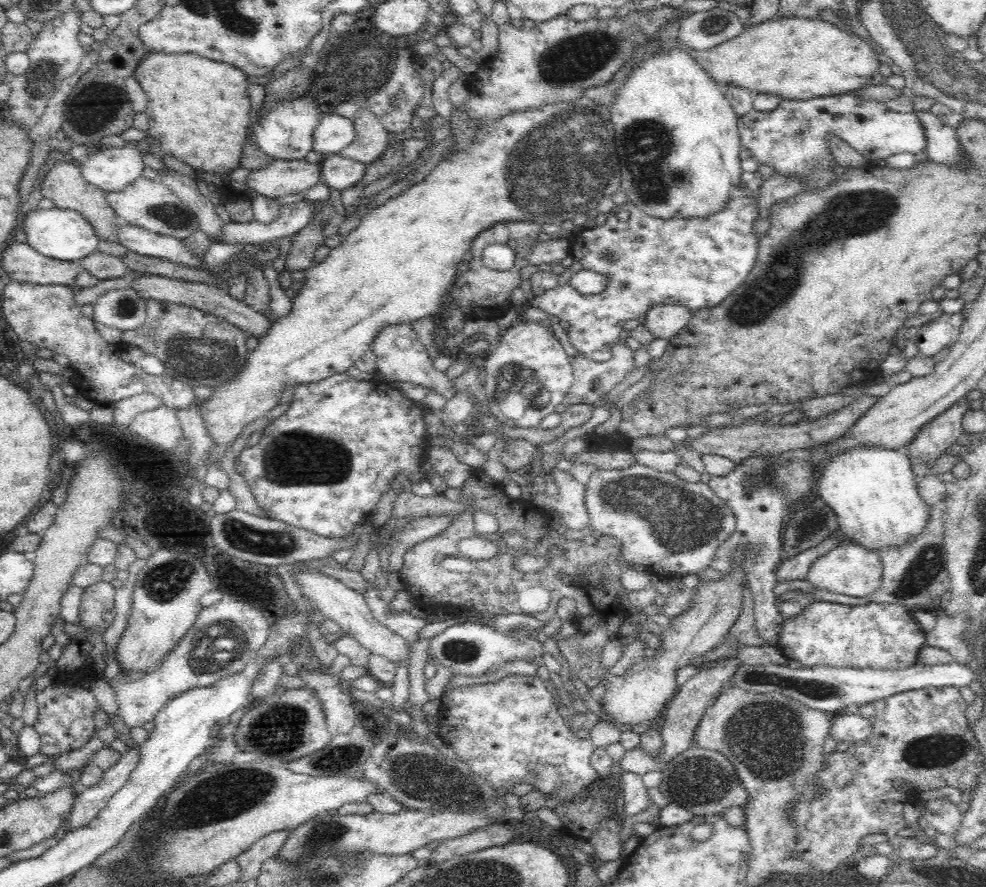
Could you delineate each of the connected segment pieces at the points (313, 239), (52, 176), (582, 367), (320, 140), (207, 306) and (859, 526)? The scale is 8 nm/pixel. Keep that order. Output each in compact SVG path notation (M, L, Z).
M330 197L327 200L308 200L308 203L312 203L316 207L316 212L312 214L310 222L291 236L292 246L289 250L287 257L285 258L285 268L290 271L293 270L305 270L314 265L314 251L318 246L324 245L324 226L326 222L332 218L334 209L329 202Z
M72 161L54 162L54 166L48 170L40 183L40 188L41 194L54 200L56 207L64 210L72 209L84 216L93 226L95 233L100 239L116 242L116 226L118 226L120 219L106 202L104 191L101 188L96 188L84 179L81 164L76 164L76 162Z
M552 322L551 328L551 332L556 334L557 339L565 348L570 365L572 365L573 381L568 392L566 392L566 396L563 398L563 404L566 407L571 404L584 403L590 409L591 405L596 402L596 400L600 400L600 398L614 389L617 384L620 384L627 374L629 376L633 370L639 370L634 360L636 349L628 346L627 342L620 338L618 342L614 342L611 346L612 356L610 356L608 360L604 360L604 362L596 362L595 360L586 358L581 352L578 352L576 348L574 348L574 345L569 341L570 337L568 336L568 331L560 325L560 322Z
M334 112L322 114L318 126L312 130L312 150L324 156L338 153L354 140L354 136L352 119Z
M154 274L140 276L131 287L145 299L165 300L166 302L184 304L200 311L210 312L216 317L228 321L230 324L235 324L247 335L252 334L256 338L266 334L266 330L270 328L270 320L266 316L263 316L256 309L252 309L251 305L244 301L243 298L239 300L232 297L226 288L222 289L219 286L212 286L206 283L181 281Z
M858 444L844 452L838 452L836 456L824 458L822 468L816 470L819 474L815 485L815 494L828 503L832 511L836 513L840 528L844 537L856 545L878 552L885 547L898 547L906 545L909 539L920 535L926 527L931 510L926 505L916 490L916 481L909 458L897 449L884 448L879 444Z

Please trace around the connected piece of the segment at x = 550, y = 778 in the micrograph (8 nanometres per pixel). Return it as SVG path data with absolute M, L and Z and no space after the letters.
M512 674L496 682L458 687L443 698L437 721L440 738L454 748L457 759L469 764L494 789L509 790L516 784L526 783L540 789L545 795L555 792L561 801L576 800L578 796L588 793L594 784L599 783L598 773L591 765L592 753L599 747L606 748L613 742L619 742L622 732L612 722L599 719L586 738L577 737L560 716L549 688L537 675Z

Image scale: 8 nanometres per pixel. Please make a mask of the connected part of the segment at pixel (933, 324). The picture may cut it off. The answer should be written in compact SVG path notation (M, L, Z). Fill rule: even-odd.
M943 313L937 318L927 318L917 331L916 347L922 357L939 358L956 342L966 314Z

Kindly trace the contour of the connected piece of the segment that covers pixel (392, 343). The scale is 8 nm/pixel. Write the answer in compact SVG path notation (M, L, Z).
M410 323L393 324L385 326L378 331L376 338L371 344L370 350L376 358L377 369L390 381L414 382L420 386L427 386L434 393L442 395L446 401L452 400L458 391L452 383L453 380L444 371L438 371L426 353L426 348L420 340L416 331Z

